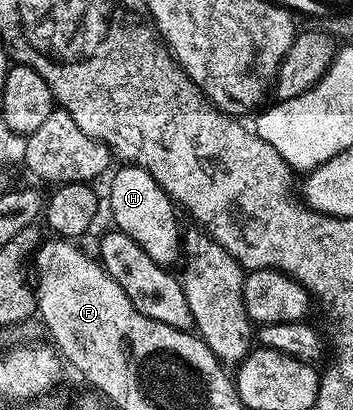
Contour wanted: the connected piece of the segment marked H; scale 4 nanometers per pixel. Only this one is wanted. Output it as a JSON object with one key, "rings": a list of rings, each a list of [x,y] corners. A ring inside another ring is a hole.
{"rings":[[[121,166],[117,173],[114,171],[108,177],[109,180],[109,212],[113,215],[116,231],[127,234],[139,246],[143,246],[143,250],[147,250],[147,254],[151,254],[151,258],[156,264],[162,266],[173,266],[178,263],[179,251],[182,249],[183,242],[179,237],[179,228],[177,232],[177,218],[173,214],[175,209],[174,201],[169,199],[169,195],[159,186],[159,182],[155,182],[155,178],[151,178],[151,174],[147,174],[136,166]]]}

